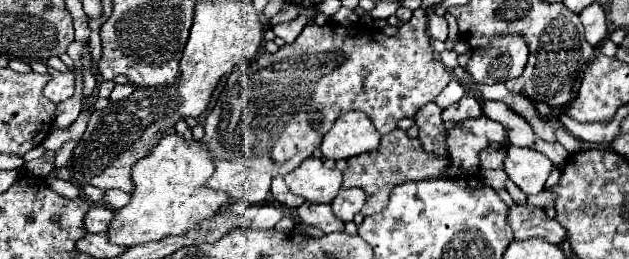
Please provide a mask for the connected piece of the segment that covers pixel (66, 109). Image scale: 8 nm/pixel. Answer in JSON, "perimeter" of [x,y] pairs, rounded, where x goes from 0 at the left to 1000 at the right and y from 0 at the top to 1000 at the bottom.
{"perimeter":[[[122,278],[122,301],[119,301],[122,347],[119,347],[119,363],[113,371],[113,386],[103,386],[100,402],[91,402],[91,417],[87,417],[87,494],[103,502],[122,463],[122,448],[129,432],[129,409],[132,409],[129,317],[132,317],[132,293],[129,293],[129,278]]]}

